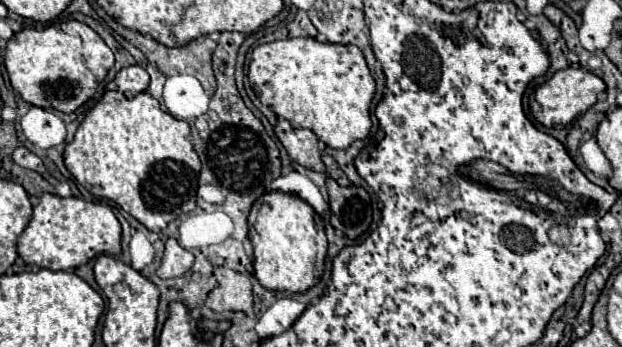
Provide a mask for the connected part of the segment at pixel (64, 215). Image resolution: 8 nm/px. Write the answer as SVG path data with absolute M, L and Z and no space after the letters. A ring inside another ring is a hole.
M43 194L33 208L33 218L17 240L17 252L25 264L35 264L47 270L73 270L99 254L121 254L121 224L113 210L101 202L85 202L69 196Z

